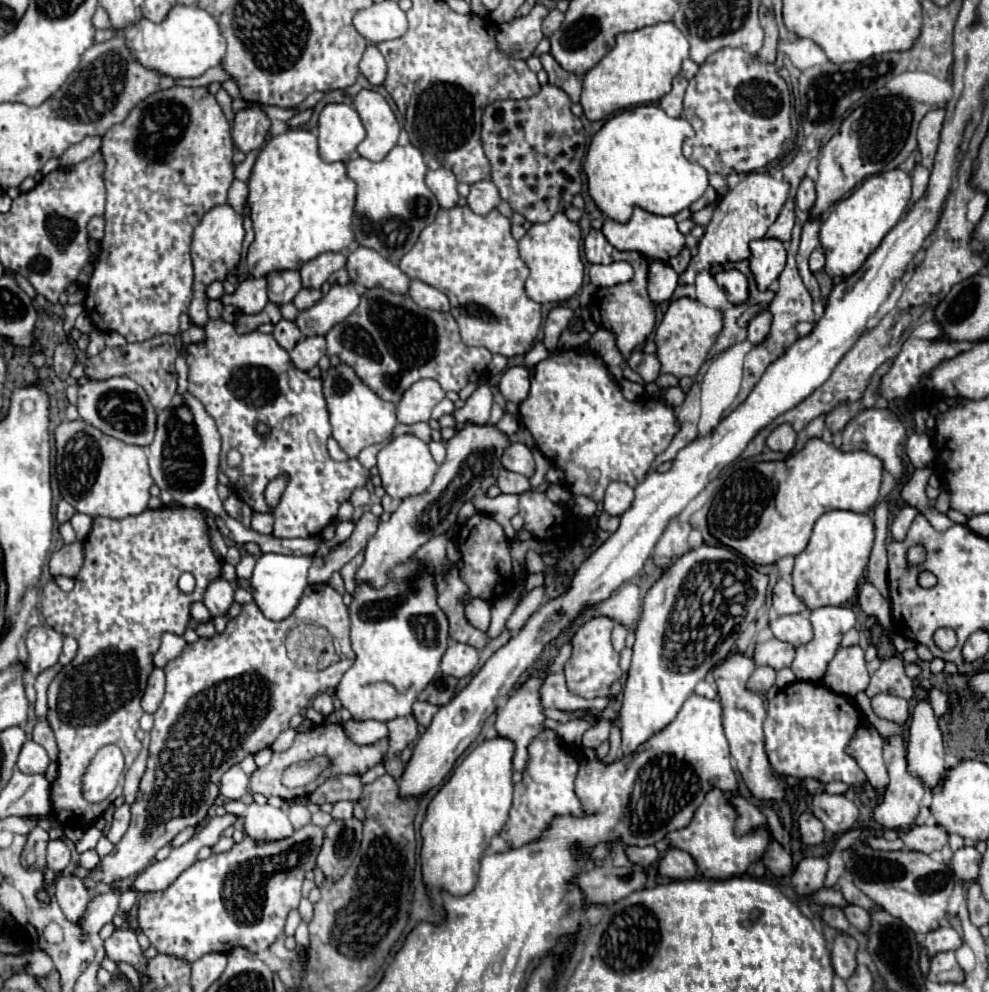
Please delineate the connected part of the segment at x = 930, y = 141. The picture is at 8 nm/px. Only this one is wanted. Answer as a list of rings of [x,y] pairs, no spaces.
[[[930,110],[918,128],[918,148],[922,156],[920,164],[926,166],[928,170],[934,164],[934,156],[936,156],[940,132],[942,132],[942,122],[944,122],[944,110]]]

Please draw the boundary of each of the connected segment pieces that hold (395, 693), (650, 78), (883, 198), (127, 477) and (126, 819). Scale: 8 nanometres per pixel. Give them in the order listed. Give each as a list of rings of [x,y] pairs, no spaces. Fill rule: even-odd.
[[[414,556],[394,566],[392,574],[388,574],[388,584],[384,588],[374,588],[366,582],[356,586],[352,602],[348,606],[351,622],[350,640],[352,650],[356,652],[356,662],[336,686],[336,696],[340,698],[342,706],[352,712],[354,720],[386,722],[412,712],[412,704],[438,672],[440,658],[448,648],[448,618],[436,600],[436,576],[430,574],[428,566]]]
[[[672,22],[618,34],[614,48],[584,76],[580,96],[584,116],[588,120],[602,120],[616,110],[658,102],[670,92],[670,82],[680,72],[680,64],[686,56],[688,40]]]
[[[896,168],[868,178],[848,198],[836,204],[836,210],[820,226],[820,244],[826,256],[824,272],[830,278],[848,278],[860,270],[870,254],[880,246],[882,238],[898,224],[910,200],[910,176]]]
[[[62,422],[56,428],[56,476],[60,494],[70,506],[90,518],[126,518],[142,514],[148,508],[150,486],[154,480],[148,472],[146,454],[140,446],[124,444],[102,434],[88,422]]]
[[[124,804],[124,806],[116,808],[116,812],[114,812],[114,820],[108,830],[108,840],[112,844],[116,844],[124,836],[124,832],[128,830],[128,826],[130,826],[130,806]]]

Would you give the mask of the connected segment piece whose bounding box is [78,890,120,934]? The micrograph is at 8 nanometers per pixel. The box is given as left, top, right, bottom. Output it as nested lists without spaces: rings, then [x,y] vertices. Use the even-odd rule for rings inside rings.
[[[108,890],[90,900],[82,920],[78,922],[86,934],[98,934],[102,926],[114,918],[118,910],[118,896],[120,896],[118,890]]]

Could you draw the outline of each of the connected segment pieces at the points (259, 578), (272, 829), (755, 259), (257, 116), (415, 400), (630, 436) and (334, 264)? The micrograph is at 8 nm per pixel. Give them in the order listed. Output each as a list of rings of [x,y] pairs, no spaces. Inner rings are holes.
[[[262,554],[256,560],[256,566],[250,578],[250,588],[252,588],[254,602],[264,612],[266,618],[284,620],[286,616],[292,614],[304,588],[308,586],[306,576],[312,560],[314,560],[312,556],[286,556],[286,554]]]
[[[248,804],[246,814],[246,834],[254,840],[280,840],[292,836],[294,828],[280,808],[274,808],[270,804]]]
[[[762,238],[750,242],[750,270],[754,274],[758,290],[768,290],[768,286],[778,280],[786,264],[786,250],[780,240]]]
[[[250,106],[234,112],[232,140],[244,154],[258,150],[270,132],[270,118],[260,106]]]
[[[418,380],[414,382],[402,396],[396,406],[398,422],[402,424],[418,424],[428,422],[432,408],[446,396],[436,380]]]
[[[578,350],[556,352],[552,358],[534,366],[530,394],[520,404],[520,420],[530,430],[538,450],[554,464],[554,468],[562,470],[568,490],[572,494],[584,494],[596,502],[604,498],[606,486],[614,480],[626,482],[634,488],[646,476],[654,458],[670,446],[678,432],[678,418],[672,406],[650,396],[636,402],[626,400],[610,372],[604,368],[602,358]]]
[[[324,252],[314,260],[302,264],[302,284],[308,288],[320,288],[336,270],[344,268],[346,256],[342,252]]]

